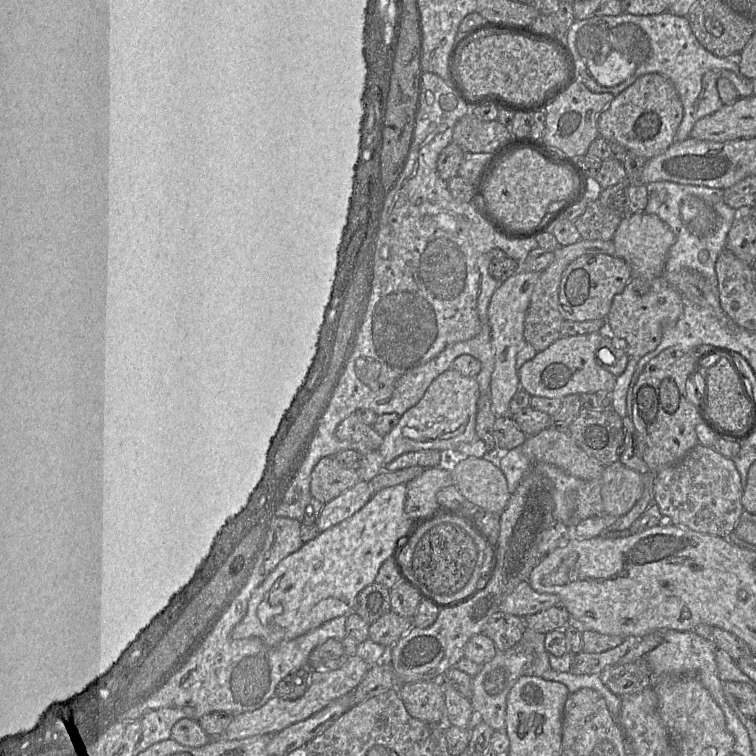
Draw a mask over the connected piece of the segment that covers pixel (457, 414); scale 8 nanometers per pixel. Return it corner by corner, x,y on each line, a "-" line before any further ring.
450,369
438,376
429,386
422,399
401,415
399,423
385,436
379,452
383,464
414,451
438,450
454,454
456,449
477,438
476,415
480,396
475,377
463,376

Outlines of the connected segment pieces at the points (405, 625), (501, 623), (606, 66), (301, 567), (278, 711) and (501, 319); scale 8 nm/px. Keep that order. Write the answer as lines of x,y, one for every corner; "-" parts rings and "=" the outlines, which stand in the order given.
392,610
369,626
369,638
387,648
392,647
414,626
413,619
=
497,612
484,626
483,634
493,640
499,652
513,648
522,639
525,630
523,618
=
668,11
654,15
623,12
618,16
595,16
576,20
564,39
575,60
576,81
594,93
617,96
647,73
659,73
670,79
684,110
675,141
690,138
697,121
724,106
716,86
719,78
727,78
740,98
754,96
752,80
740,73
737,59
719,58
707,51
693,34
685,16
=
399,484
374,493
358,512
339,524
321,532
296,552
279,562
264,582
253,592
247,612
231,632
232,639
256,637
267,646
297,638
339,616
352,612
358,594
375,582
382,564
390,557
398,539
410,533
419,517
410,518
405,511
407,485
=
358,655
346,657
345,663
338,669
311,669
310,686
303,696
295,700
286,700
276,694
260,708
234,715
228,728
213,740
240,740
263,734
275,734
292,724
305,720
313,714
321,711
335,699
351,693
370,669
=
519,272
509,277
493,293
489,307
488,320
491,327
491,344
494,353
494,369
490,381
490,400
497,417
509,414
509,404
520,389
516,356
527,343
524,338
524,322
531,295
540,272

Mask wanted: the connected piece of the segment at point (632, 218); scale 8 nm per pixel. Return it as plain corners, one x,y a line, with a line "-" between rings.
645,212
624,215
613,237
616,257
629,265
633,277
645,279
662,278
669,250
675,242
670,227
657,215

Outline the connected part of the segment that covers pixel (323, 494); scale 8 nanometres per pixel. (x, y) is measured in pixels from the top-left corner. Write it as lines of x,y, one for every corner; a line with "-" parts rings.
324,457
312,471
310,492
313,498
327,504
359,481
356,470
345,467
336,457

